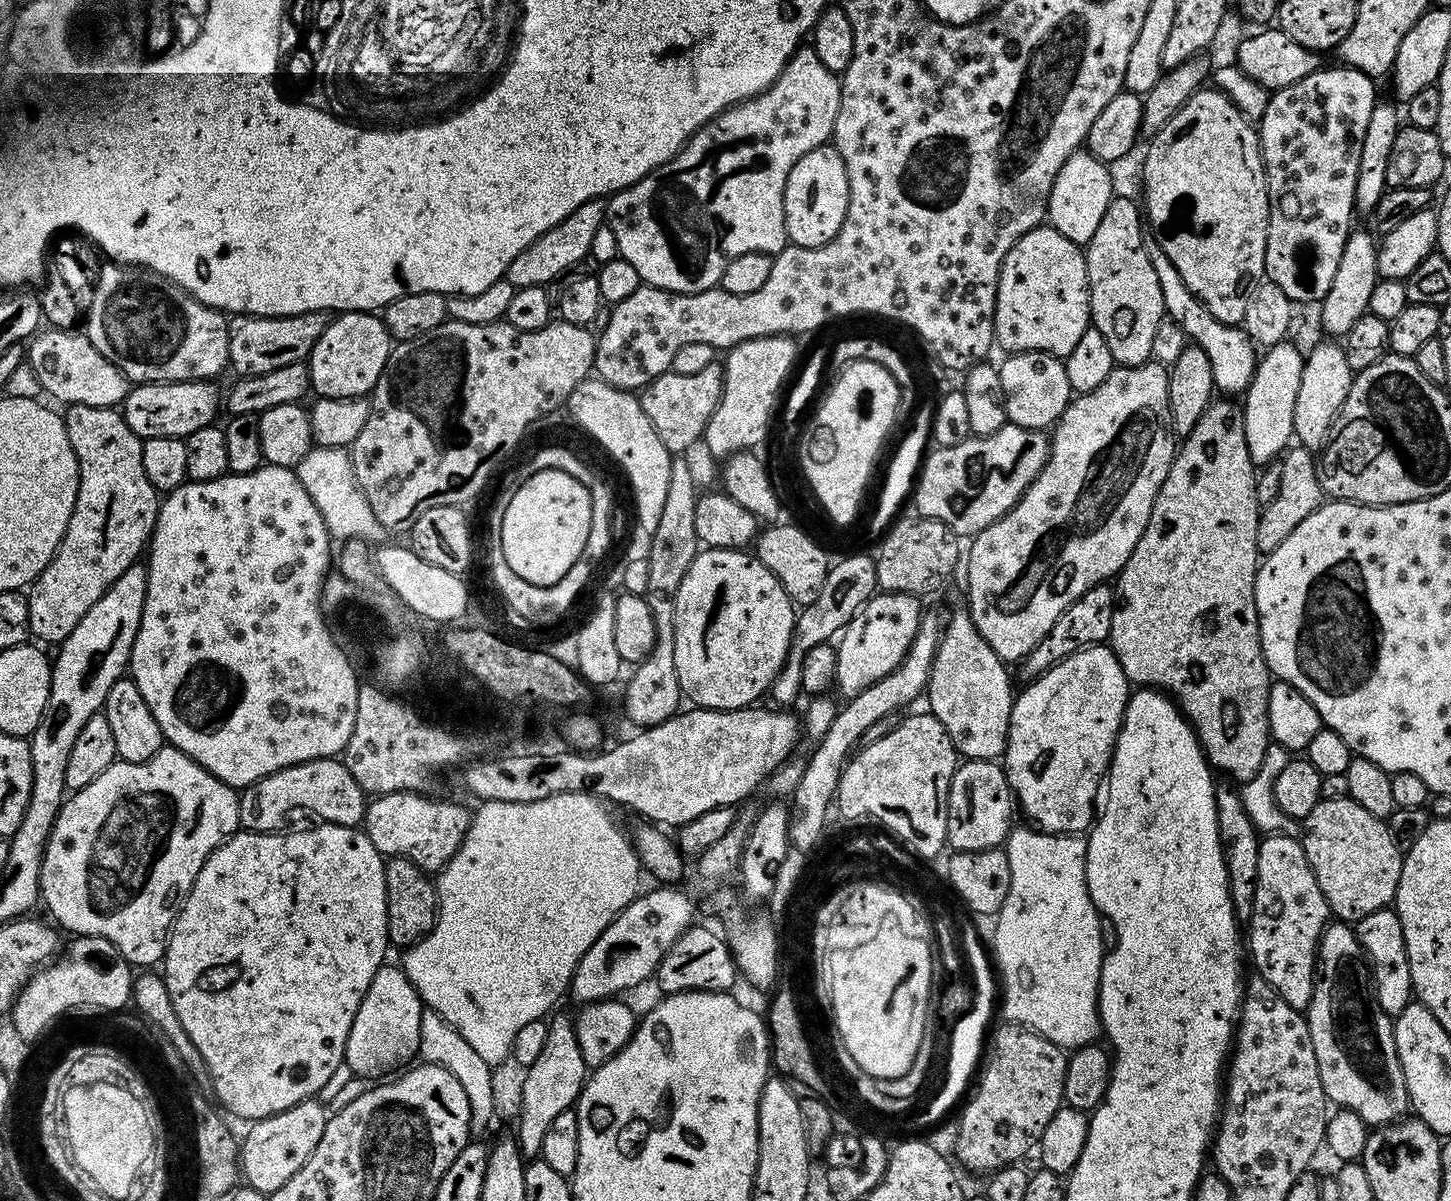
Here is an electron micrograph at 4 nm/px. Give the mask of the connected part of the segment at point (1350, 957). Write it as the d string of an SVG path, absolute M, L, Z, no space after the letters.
M1329 923L1320 935L1316 985L1306 1019L1324 1095L1331 1103L1358 1113L1369 1126L1395 1122L1409 1111L1406 1082L1394 1046L1394 1020L1378 1006L1370 965L1351 923Z

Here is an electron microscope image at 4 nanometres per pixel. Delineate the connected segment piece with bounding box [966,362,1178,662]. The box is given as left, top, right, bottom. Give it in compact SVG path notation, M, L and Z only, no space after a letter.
M1159 362L1139 364L1133 368L1116 366L1106 378L1106 382L1102 382L1102 386L1094 386L1094 390L1079 393L1069 404L1068 409L1060 415L1060 419L1051 433L1048 461L1046 466L1042 466L1038 478L1034 478L1034 482L1024 491L1020 501L1005 516L998 518L998 522L994 522L986 530L971 537L972 549L969 552L967 549L966 552L966 564L968 560L968 601L966 601L966 607L972 614L972 621L978 634L982 634L982 638L986 638L986 642L990 642L990 650L994 650L994 654L998 654L1000 660L1005 662L1023 661L1024 657L1034 650L1034 646L1038 646L1038 642L1042 642L1042 638L1046 638L1046 634L1052 629L1054 622L1058 622L1061 614L1075 600L1081 600L1096 585L1111 581L1111 576L1113 579L1130 558L1134 546L1138 546L1138 538L1142 538L1142 530L1146 530L1146 522L1152 513L1154 498L1158 494L1178 451L1178 435L1172 424L1168 378L1169 369Z

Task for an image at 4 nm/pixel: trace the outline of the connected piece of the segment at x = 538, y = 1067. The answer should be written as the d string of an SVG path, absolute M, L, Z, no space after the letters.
M553 1015L547 1021L546 1043L538 1058L527 1065L524 1085L520 1088L520 1121L516 1124L516 1136L521 1156L525 1158L539 1157L542 1150L542 1138L550 1122L558 1118L558 1114L569 1111L584 1089L584 1082L590 1075L590 1069L584 1063L582 1050L578 1050L576 1026L571 1015Z

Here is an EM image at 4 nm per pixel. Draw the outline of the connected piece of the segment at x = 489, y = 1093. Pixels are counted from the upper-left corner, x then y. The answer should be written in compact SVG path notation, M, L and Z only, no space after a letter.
M426 1010L422 1014L422 1026L420 1027L420 1047L418 1056L425 1064L442 1066L442 1070L450 1070L454 1078L466 1090L466 1098L470 1102L470 1133L473 1137L484 1138L488 1132L488 1123L496 1112L496 1088L492 1085L493 1065L485 1062L470 1042L458 1034L437 1012Z

